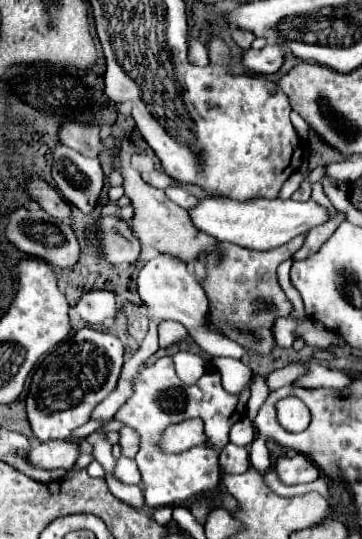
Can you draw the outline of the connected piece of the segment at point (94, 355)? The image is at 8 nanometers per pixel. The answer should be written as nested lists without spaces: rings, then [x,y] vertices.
[[[81,328],[71,338],[55,346],[35,368],[27,396],[27,418],[33,434],[41,440],[65,440],[73,430],[91,420],[93,408],[117,386],[123,366],[123,344],[117,336],[95,328]]]

